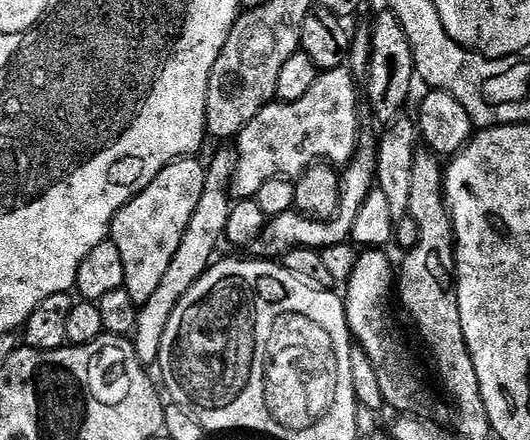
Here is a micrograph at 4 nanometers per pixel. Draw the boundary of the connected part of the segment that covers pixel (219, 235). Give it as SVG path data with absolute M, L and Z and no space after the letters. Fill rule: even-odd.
M234 149L219 150L212 156L211 162L206 163L207 175L205 176L205 192L201 192L201 204L197 204L197 212L193 212L193 220L189 220L189 228L185 228L185 236L181 240L181 248L177 248L177 256L173 256L173 264L169 264L169 272L161 276L161 284L157 284L157 292L149 296L144 306L138 307L136 326L133 331L133 341L137 356L144 366L151 368L158 363L161 340L165 336L165 328L169 324L169 316L173 316L173 308L189 292L191 283L195 282L202 274L207 272L207 267L212 265L216 257L215 249L219 241L224 241L229 224L229 212L233 199L229 193L231 177L235 171L236 153ZM179 272L189 274L188 279L183 279Z

